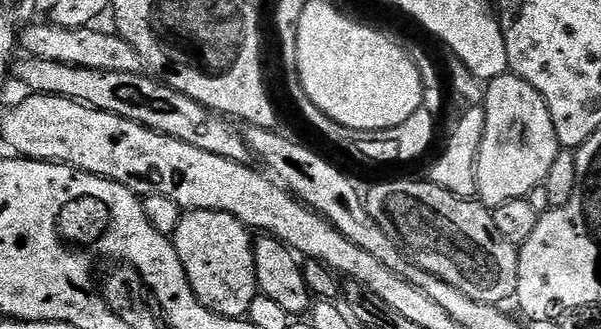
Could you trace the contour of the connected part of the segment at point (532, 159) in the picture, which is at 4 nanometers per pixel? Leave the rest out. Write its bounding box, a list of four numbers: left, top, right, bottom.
[476,73,563,209]

